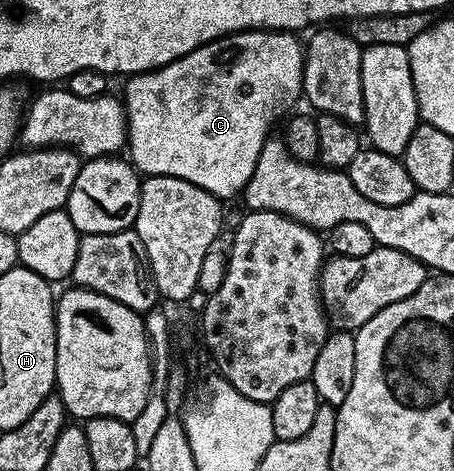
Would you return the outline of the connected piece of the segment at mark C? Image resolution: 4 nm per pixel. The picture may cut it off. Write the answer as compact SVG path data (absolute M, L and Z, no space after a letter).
M242 30L239 34L227 34L223 38L213 40L204 46L196 46L193 52L173 60L159 70L147 70L144 74L133 74L126 79L127 87L121 93L123 109L127 112L127 144L126 149L131 150L129 161L140 175L164 174L181 180L189 180L189 184L197 184L197 188L205 188L214 198L228 200L234 196L242 195L247 181L253 176L253 168L257 164L257 156L261 148L269 141L271 129L292 109L295 101L300 101L303 89L303 52L302 41L298 42L294 33L286 30Z

